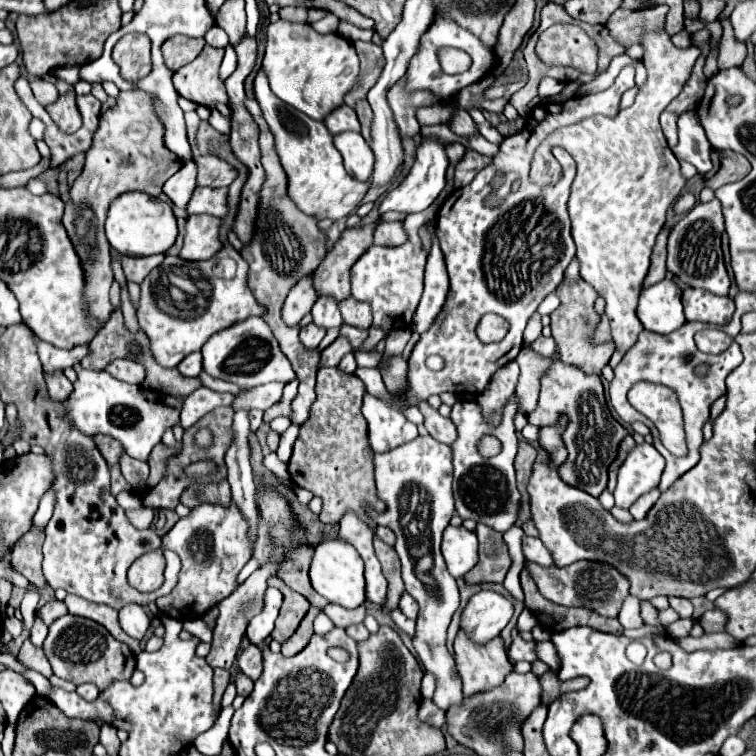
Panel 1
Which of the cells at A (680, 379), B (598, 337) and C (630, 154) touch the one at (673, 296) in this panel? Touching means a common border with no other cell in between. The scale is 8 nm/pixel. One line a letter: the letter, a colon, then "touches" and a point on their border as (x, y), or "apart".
A: touches (666, 333)
B: apart
C: touches (636, 313)

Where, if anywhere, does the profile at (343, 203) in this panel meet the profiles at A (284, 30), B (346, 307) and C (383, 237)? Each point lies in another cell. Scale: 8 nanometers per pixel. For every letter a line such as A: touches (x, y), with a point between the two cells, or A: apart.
A: touches (284, 101)
B: apart
C: apart

